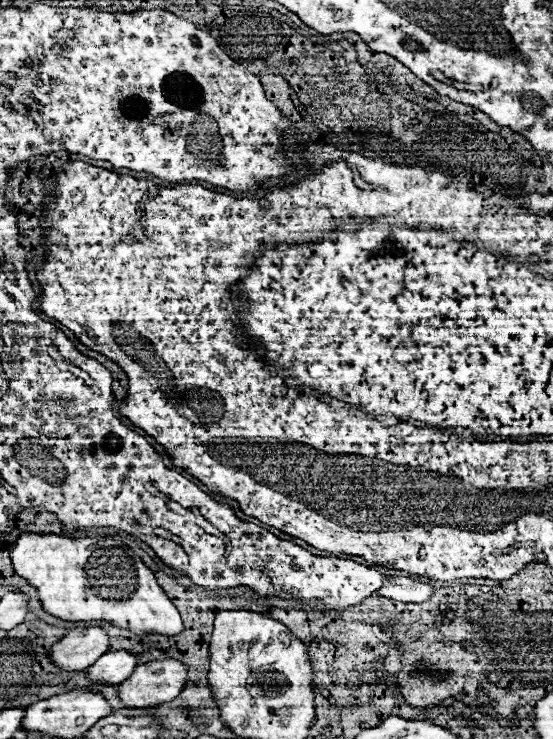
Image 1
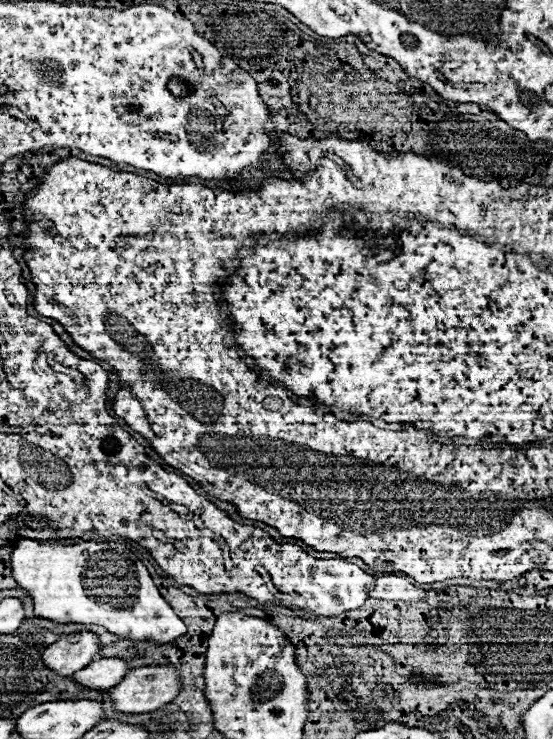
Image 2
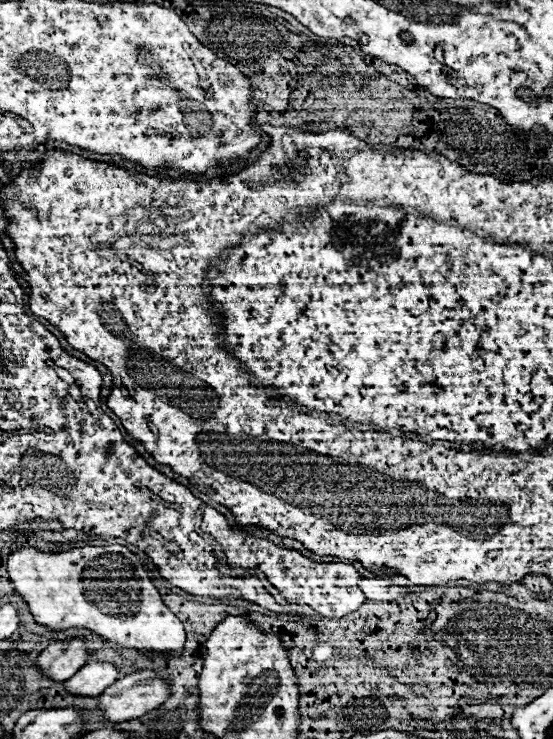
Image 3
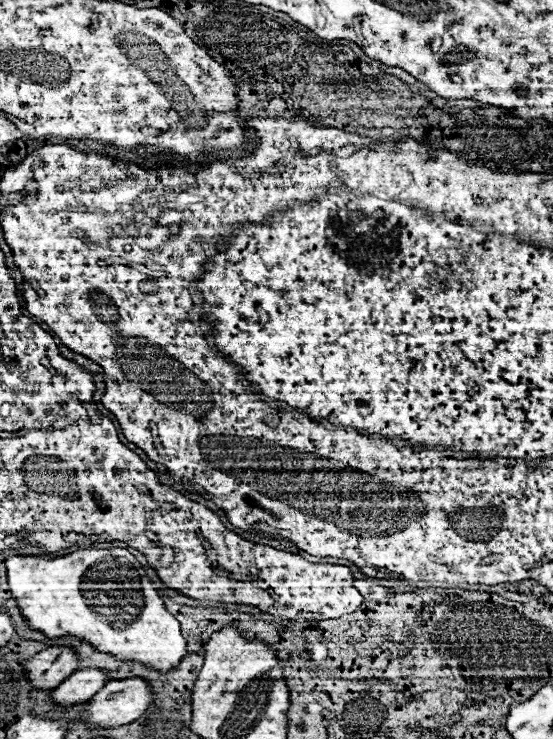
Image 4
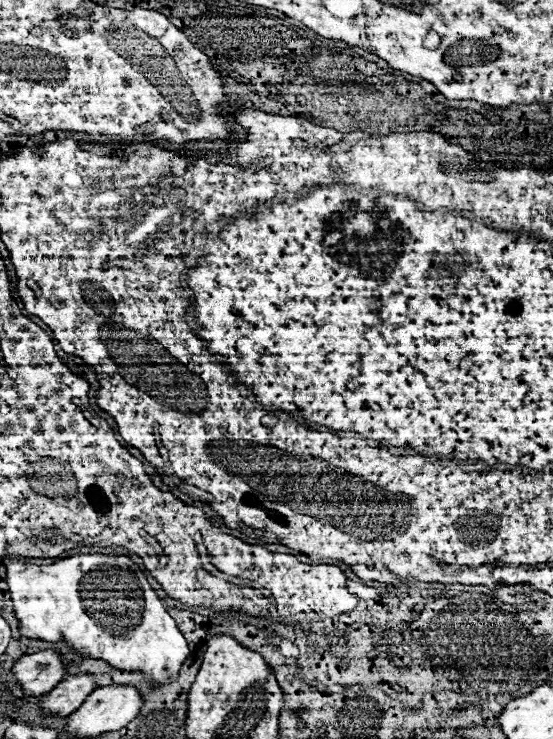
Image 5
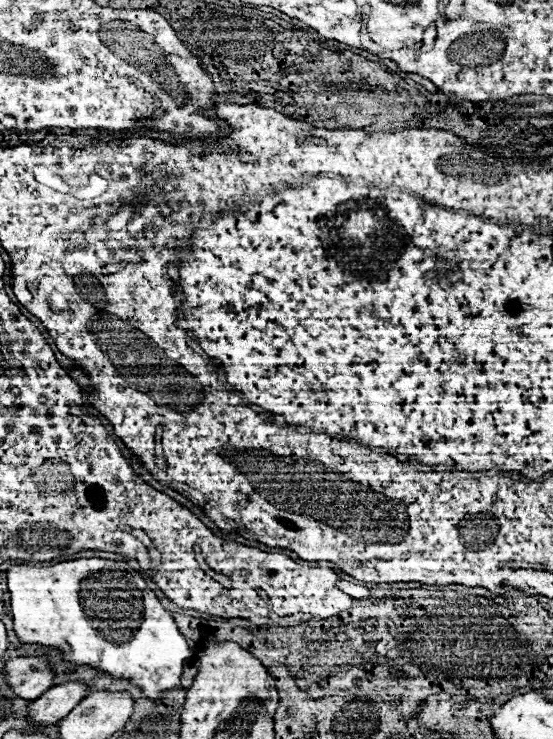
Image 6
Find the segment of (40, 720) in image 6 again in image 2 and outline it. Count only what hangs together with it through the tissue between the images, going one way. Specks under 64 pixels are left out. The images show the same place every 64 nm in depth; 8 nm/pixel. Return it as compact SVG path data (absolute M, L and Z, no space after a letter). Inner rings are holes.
M100 658L90 662L86 668L78 670L74 674L76 682L80 682L86 688L92 690L108 690L116 686L126 674L128 674L128 664L122 658Z

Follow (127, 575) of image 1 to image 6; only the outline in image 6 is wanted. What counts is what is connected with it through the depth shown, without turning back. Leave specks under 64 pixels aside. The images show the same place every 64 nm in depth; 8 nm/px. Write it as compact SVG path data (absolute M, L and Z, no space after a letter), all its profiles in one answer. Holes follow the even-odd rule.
M78 558L46 568L16 564L8 568L8 588L12 594L14 632L22 642L54 646L64 652L68 662L78 666L90 664L98 670L110 672L116 678L134 680L142 688L144 696L154 700L158 700L164 690L176 688L176 684L180 684L182 666L192 656L192 650L178 632L174 618L168 614L168 610L164 610L140 572L130 568L128 562Z

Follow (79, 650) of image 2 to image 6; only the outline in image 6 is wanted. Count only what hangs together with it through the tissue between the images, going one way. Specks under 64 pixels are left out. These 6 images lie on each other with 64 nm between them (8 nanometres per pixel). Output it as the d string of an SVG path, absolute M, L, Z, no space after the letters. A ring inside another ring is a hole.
M18 656L6 662L6 680L26 700L36 700L52 688L54 672L46 656Z

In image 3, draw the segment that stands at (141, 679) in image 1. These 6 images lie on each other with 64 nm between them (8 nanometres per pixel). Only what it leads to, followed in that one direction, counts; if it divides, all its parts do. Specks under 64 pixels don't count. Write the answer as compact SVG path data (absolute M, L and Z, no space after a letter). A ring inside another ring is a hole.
M136 670L116 680L100 694L98 708L110 722L124 722L144 716L152 708L160 708L168 700L170 684L154 670Z

